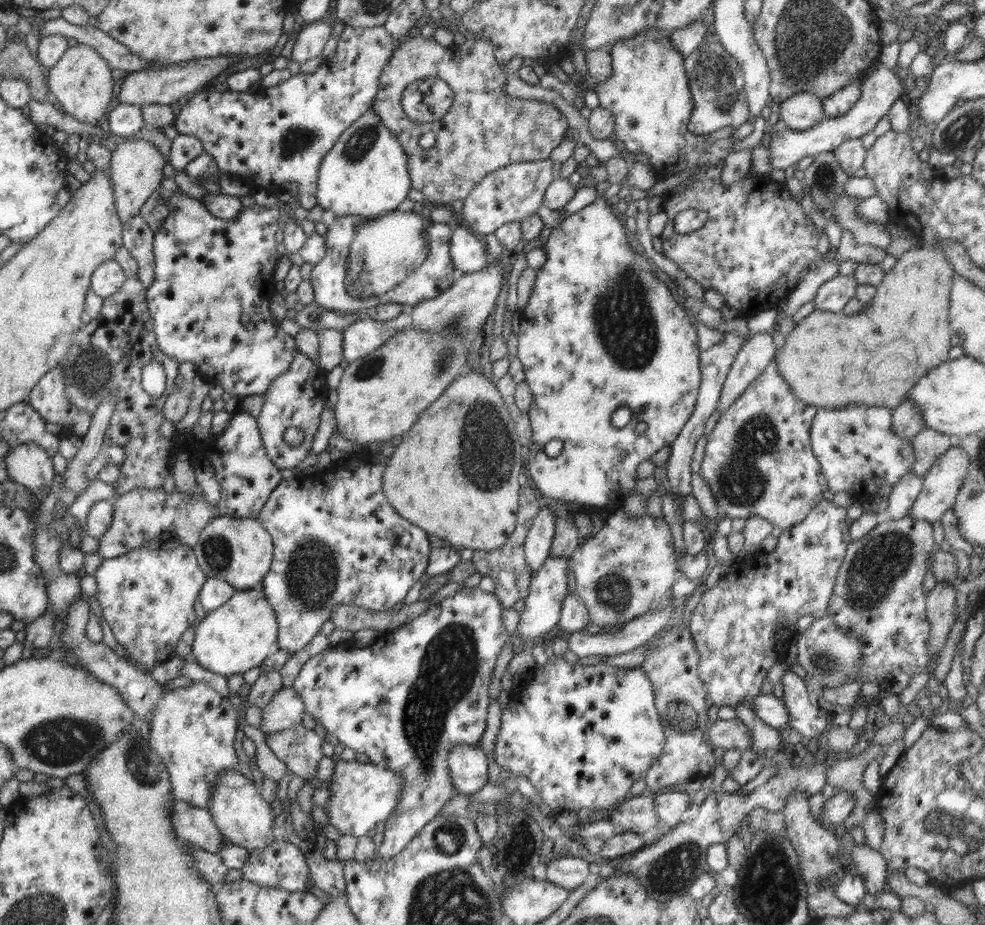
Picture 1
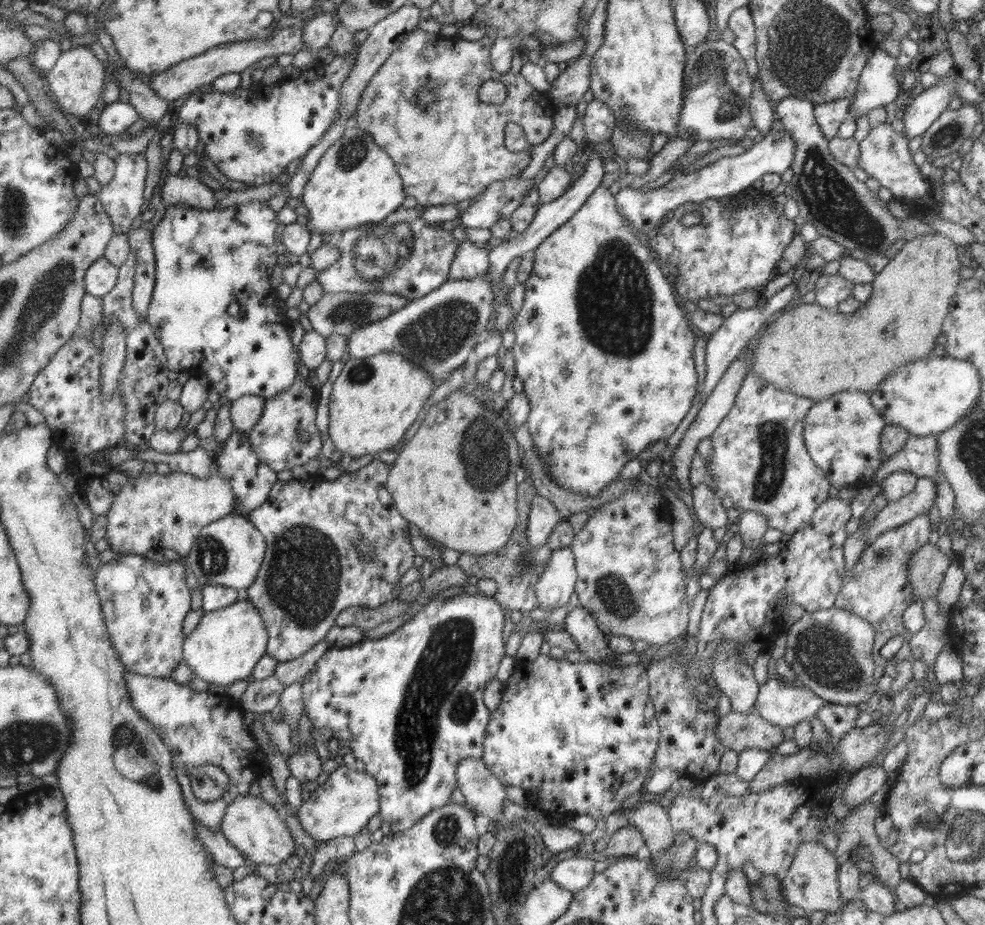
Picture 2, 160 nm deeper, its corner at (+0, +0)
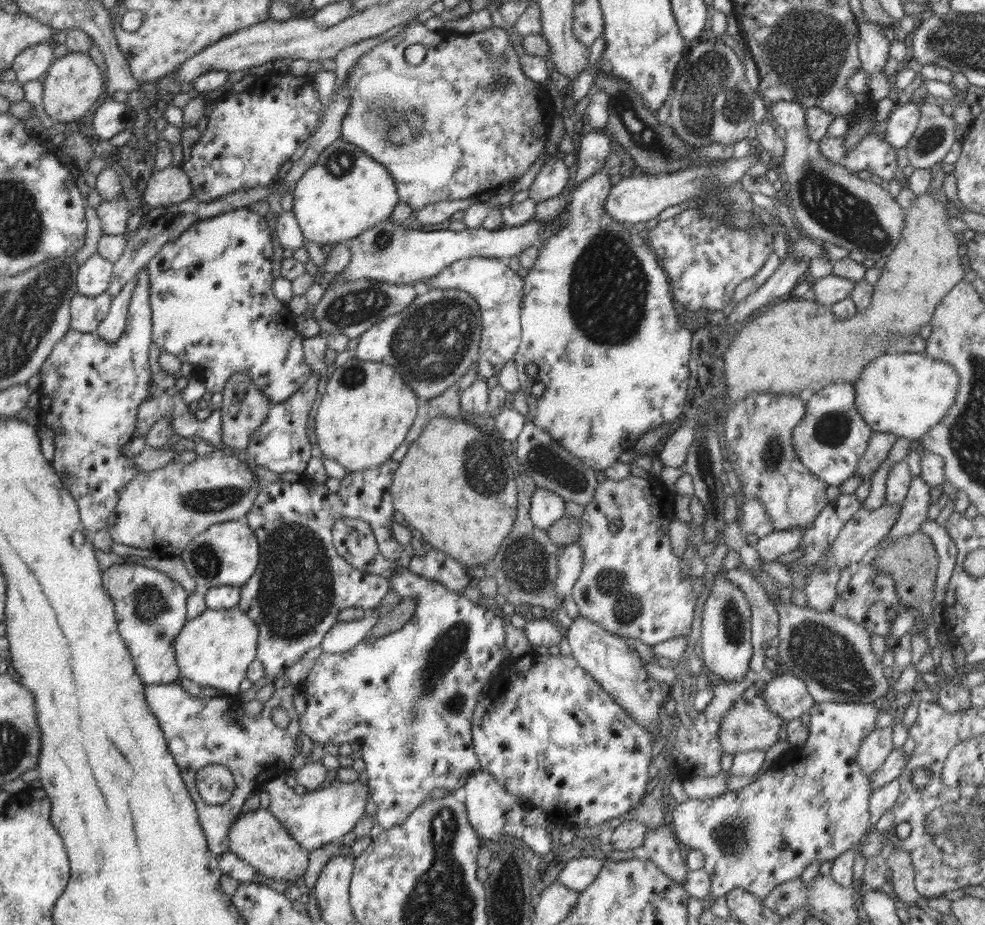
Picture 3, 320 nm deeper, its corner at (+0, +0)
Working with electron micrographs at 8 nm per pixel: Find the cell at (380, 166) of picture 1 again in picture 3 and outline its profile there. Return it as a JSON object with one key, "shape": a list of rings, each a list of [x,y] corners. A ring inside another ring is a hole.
{"shape":[[[343,139],[336,140],[323,150],[316,163],[300,177],[292,193],[293,208],[291,212],[300,226],[303,237],[306,242],[317,242],[320,247],[325,244],[331,246],[338,243],[345,244],[361,232],[388,219],[396,204],[399,203],[395,182],[386,168],[374,161],[362,149],[354,144],[346,143]]]}

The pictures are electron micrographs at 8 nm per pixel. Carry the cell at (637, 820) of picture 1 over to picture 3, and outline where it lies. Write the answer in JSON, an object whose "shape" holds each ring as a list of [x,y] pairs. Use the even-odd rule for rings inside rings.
{"shape":[[[665,823],[658,829],[648,828],[643,846],[648,858],[666,876],[685,886],[689,871],[684,859],[685,849],[677,841],[671,826]]]}

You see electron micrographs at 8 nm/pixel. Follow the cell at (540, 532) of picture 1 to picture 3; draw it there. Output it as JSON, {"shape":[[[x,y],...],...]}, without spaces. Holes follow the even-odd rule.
{"shape":[[[536,486],[531,496],[530,516],[532,522],[546,531],[564,515],[565,500],[553,490]]]}

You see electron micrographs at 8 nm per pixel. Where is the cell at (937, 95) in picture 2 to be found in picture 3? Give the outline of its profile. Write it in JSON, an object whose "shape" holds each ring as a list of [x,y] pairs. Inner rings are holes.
{"shape":[[[910,102],[906,105],[897,105],[892,116],[886,122],[884,141],[894,149],[900,149],[908,144],[912,133],[916,132],[921,114],[918,104]]]}

